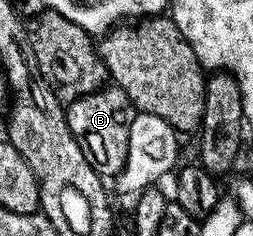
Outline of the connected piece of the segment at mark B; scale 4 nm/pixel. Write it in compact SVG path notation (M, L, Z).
M115 87L95 89L90 95L82 95L77 101L71 102L66 112L70 131L74 139L80 141L82 155L88 157L88 162L95 167L101 177L115 178L128 162L128 148L130 147L128 125L134 116L132 101L126 95L126 91Z

